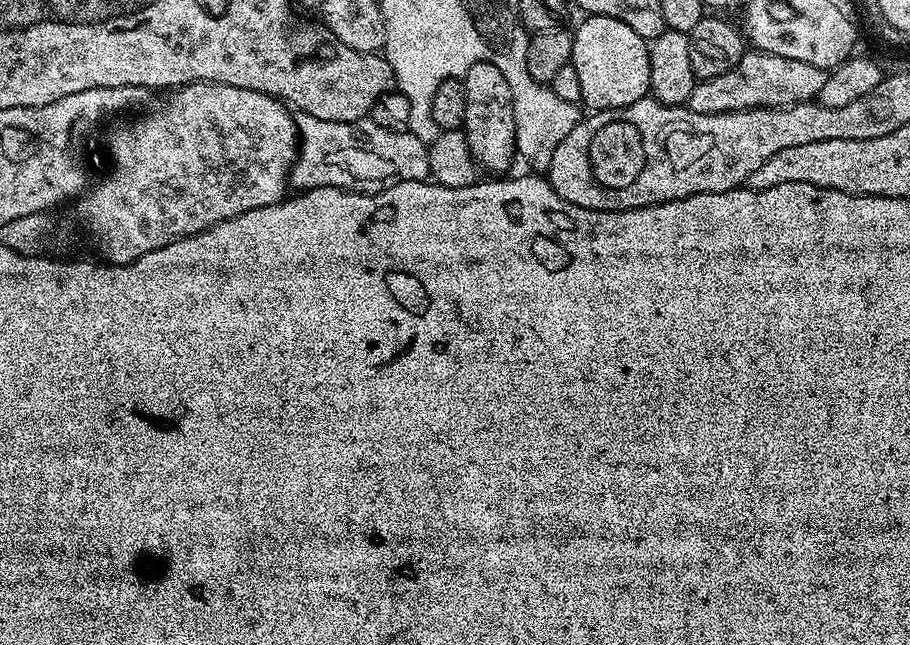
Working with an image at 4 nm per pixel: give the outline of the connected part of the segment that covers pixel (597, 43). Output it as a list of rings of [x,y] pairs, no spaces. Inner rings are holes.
[[[589,16],[583,17],[577,28],[572,32],[572,65],[574,70],[578,70],[578,82],[582,85],[582,104],[588,110],[603,110],[606,108],[625,108],[634,102],[645,99],[650,92],[650,58],[648,57],[649,41],[642,39],[638,34],[634,34],[634,30],[630,30],[630,26],[626,26],[626,22],[618,22],[618,18],[606,18],[605,16]]]

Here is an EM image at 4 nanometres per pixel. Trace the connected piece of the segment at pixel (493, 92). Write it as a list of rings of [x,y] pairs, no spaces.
[[[478,62],[466,70],[462,78],[464,93],[466,94],[466,122],[462,129],[464,137],[468,139],[468,145],[473,156],[476,157],[477,165],[484,168],[488,174],[498,174],[494,172],[504,172],[512,164],[512,156],[517,155],[516,151],[516,104],[512,101],[512,88],[502,78],[502,70],[498,66],[490,66],[490,62]]]

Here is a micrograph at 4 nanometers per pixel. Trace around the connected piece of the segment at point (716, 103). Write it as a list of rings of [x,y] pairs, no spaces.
[[[748,50],[734,70],[726,70],[726,74],[718,74],[718,78],[696,83],[686,107],[694,114],[722,114],[751,108],[782,108],[789,104],[802,104],[819,97],[822,82],[826,82],[827,77],[825,69],[810,62]]]

